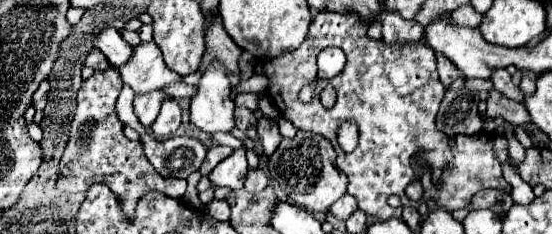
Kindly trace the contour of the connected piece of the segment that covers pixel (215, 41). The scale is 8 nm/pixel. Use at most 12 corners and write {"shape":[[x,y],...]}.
{"shape":[[216,19],[206,33],[206,55],[200,69],[218,57],[228,69],[232,87],[240,83],[238,45]]}

